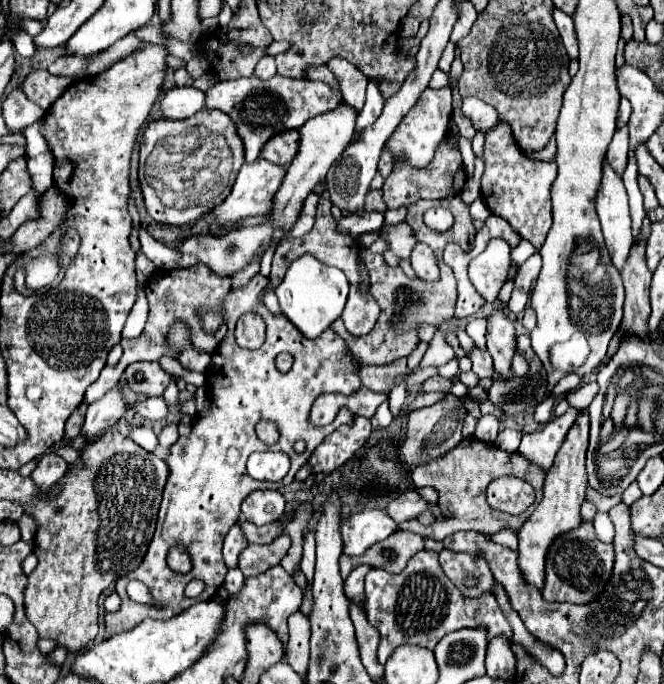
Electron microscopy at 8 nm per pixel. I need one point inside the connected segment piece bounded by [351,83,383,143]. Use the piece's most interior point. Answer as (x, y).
(372, 110)

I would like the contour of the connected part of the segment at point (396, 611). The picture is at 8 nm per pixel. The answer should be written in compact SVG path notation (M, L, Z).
M419 551L409 559L407 567L399 575L387 573L383 569L371 569L365 579L365 595L367 619L381 633L377 647L379 663L385 663L399 645L409 643L435 649L435 643L441 637L465 627L485 627L487 641L493 641L497 635L503 635L509 641L513 637L511 625L507 623L497 599L491 593L483 593L477 599L463 597L443 573L439 555L435 551Z

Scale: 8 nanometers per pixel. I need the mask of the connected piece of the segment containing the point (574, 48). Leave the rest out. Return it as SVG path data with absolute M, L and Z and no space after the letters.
M559 9L553 11L553 19L555 19L555 25L557 25L559 35L561 35L561 39L563 39L563 45L565 45L565 49L567 49L567 55L569 55L571 59L577 59L579 48L577 39L575 39L575 33L573 33L573 19L571 19L567 13L559 11Z

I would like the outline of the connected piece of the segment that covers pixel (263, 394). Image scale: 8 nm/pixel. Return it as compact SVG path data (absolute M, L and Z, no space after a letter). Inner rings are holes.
M255 275L245 287L241 289L231 289L225 299L219 303L219 309L200 307L197 309L201 317L205 333L213 335L219 329L221 323L229 327L227 335L219 341L211 355L211 367L205 371L205 387L209 391L209 409L205 413L195 415L195 421L191 425L191 435L189 437L179 437L169 447L169 477L167 485L163 491L163 501L159 509L159 521L157 521L157 531L153 535L153 541L149 545L149 551L143 559L143 563L131 571L129 575L121 577L117 581L117 593L121 597L121 609L117 613L107 613L105 615L105 625L107 625L107 635L113 633L123 633L127 631L121 627L121 623L109 623L109 615L145 615L151 619L171 619L191 607L193 603L199 601L209 601L217 595L219 587L223 585L227 567L223 563L221 555L221 545L227 535L227 531L237 523L241 515L241 503L243 499L255 491L255 489L281 489L283 485L289 485L295 481L295 473L299 471L301 465L307 463L311 457L313 449L323 443L327 435L331 435L337 427L349 425L355 419L355 413L351 413L347 407L343 407L335 421L325 427L313 427L307 421L309 407L321 393L343 393L343 395L353 395L355 391L361 389L361 379L359 379L359 369L361 363L351 355L347 349L347 343L333 331L327 329L323 335L317 339L307 339L301 331L295 329L295 325L285 317L285 315L273 315L261 301L259 295L263 287L269 283L267 277ZM245 311L257 311L261 313L265 325L267 325L267 341L261 349L249 351L241 349L235 343L233 331L235 323ZM287 351L293 355L293 369L289 373L279 373L273 367L273 359L281 353ZM261 419L271 419L279 425L281 429L281 439L277 445L267 447L261 443L255 435L255 423ZM297 439L303 439L307 443L307 449L303 455L297 455L293 451L293 443ZM253 451L281 451L289 455L291 469L285 479L271 483L271 481L255 481L247 475L245 463L247 457ZM173 545L185 545L191 559L193 559L193 569L185 575L177 575L167 567L167 551ZM131 579L143 581L153 597L163 603L161 609L139 605L129 599L125 587ZM191 579L201 579L205 583L205 589L201 597L197 599L187 599L183 595L185 585Z

